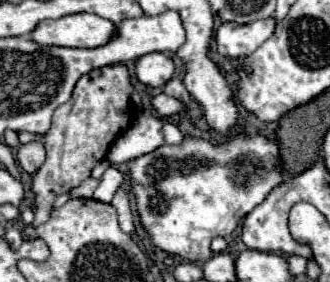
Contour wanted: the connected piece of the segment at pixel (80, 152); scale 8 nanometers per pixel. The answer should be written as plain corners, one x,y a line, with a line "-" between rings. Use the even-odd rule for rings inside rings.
124,63
106,65
82,75
74,87
70,101
54,111
52,127
44,135
46,161
34,173
32,179
34,205
36,205
34,225
48,221
56,197
60,193
72,191
82,181
86,181
92,169
106,157
112,141
132,123
134,119
134,109
130,101
132,93
134,85
128,67

